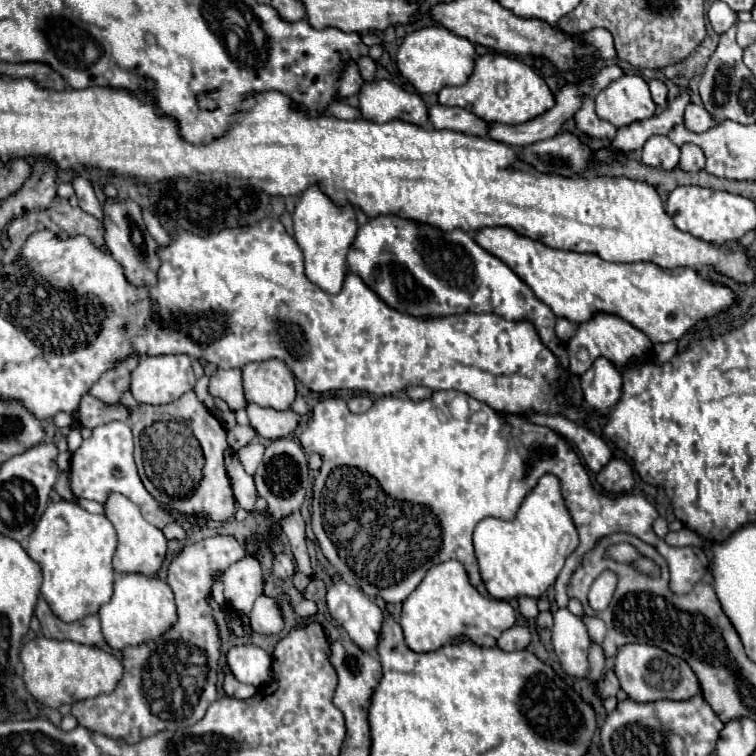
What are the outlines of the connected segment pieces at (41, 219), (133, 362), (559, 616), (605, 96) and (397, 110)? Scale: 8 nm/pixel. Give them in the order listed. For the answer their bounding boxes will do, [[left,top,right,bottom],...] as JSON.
[[2,198,106,264],[90,354,140,404],[552,608,590,678],[596,74,656,128],[358,80,428,126]]

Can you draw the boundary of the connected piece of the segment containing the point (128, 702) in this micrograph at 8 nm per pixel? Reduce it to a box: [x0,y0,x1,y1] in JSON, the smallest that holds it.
[72,536,244,744]

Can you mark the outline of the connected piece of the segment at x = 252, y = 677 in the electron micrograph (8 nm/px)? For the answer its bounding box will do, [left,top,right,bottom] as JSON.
[226,646,272,688]

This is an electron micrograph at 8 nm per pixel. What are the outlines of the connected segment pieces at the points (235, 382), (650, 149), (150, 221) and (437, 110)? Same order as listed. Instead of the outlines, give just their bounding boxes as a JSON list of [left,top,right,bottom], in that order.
[[210,368,246,410],[642,136,680,170],[144,210,170,246],[430,104,488,136]]

